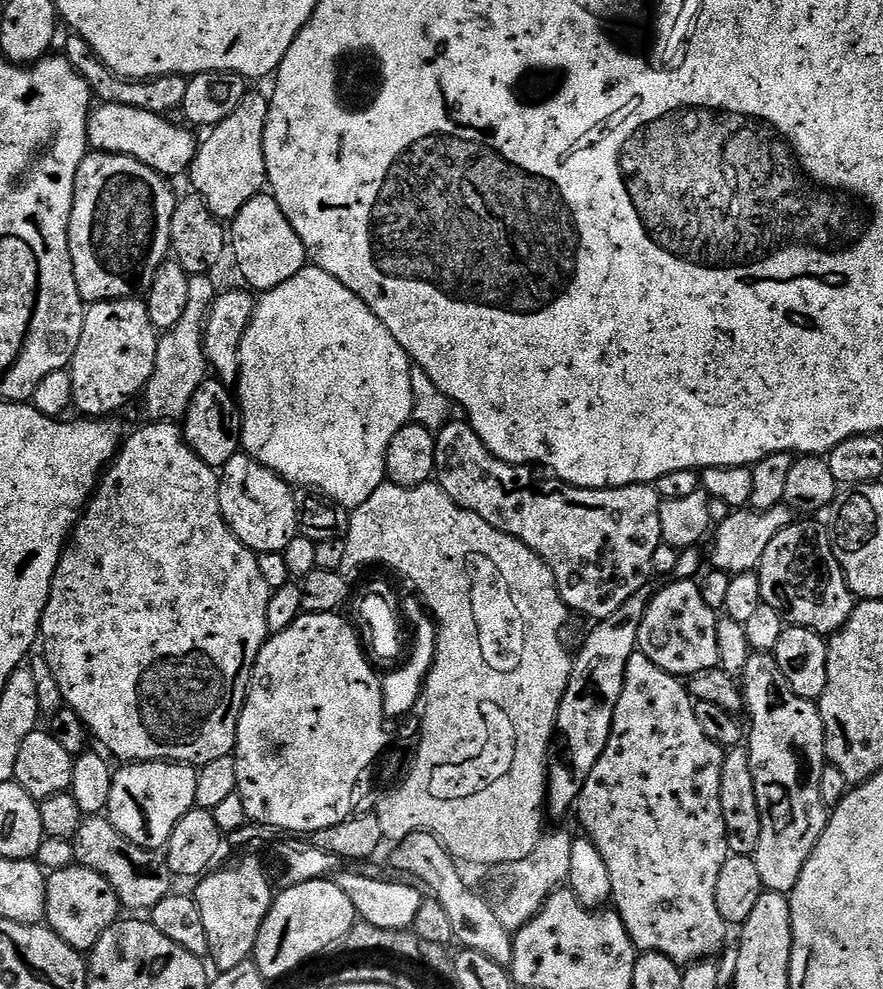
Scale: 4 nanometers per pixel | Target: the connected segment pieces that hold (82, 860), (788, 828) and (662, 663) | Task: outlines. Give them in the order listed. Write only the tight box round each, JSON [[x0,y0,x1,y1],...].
[[74,815,174,910],[742,652,830,894],[639,579,721,678]]

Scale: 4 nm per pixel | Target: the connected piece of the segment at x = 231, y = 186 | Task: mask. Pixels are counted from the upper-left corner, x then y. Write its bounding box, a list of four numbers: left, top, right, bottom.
[190,90,270,222]

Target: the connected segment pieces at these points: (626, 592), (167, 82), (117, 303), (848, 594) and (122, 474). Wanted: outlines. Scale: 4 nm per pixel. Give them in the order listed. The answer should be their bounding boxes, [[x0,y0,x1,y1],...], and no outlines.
[[435,418,662,622],[62,35,187,116],[70,298,158,418],[758,522,854,634],[39,422,274,766]]

